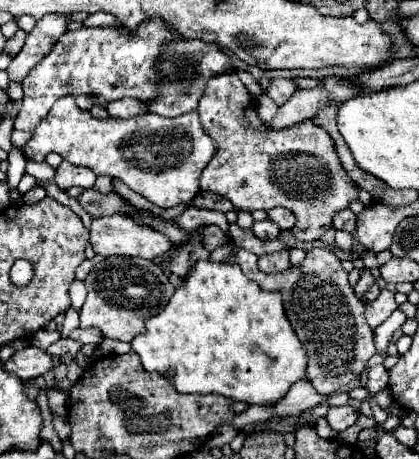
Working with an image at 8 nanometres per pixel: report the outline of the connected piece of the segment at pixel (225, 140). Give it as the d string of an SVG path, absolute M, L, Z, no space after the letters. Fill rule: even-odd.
M235 71L213 77L207 83L207 89L197 107L201 125L205 133L215 141L217 151L211 157L209 165L201 173L201 191L213 191L229 199L237 211L255 211L255 209L273 209L285 207L295 215L295 225L291 235L299 241L315 241L333 225L333 215L349 209L353 201L359 199L359 187L349 179L347 171L341 167L339 155L335 151L333 137L315 121L307 119L299 125L287 129L271 129L255 111L255 103L247 87L239 81Z

